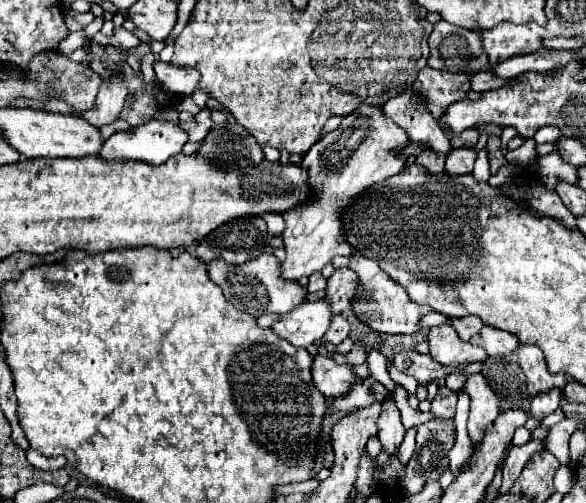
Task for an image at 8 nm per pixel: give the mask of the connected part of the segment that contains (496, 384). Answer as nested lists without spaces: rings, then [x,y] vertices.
[[[521,344],[519,350],[513,352],[513,354],[507,354],[507,356],[501,356],[501,358],[487,358],[483,362],[481,374],[485,376],[485,380],[489,382],[493,392],[501,398],[505,408],[529,410],[529,402],[537,394],[549,392],[553,388],[563,390],[567,386],[567,376],[565,374],[551,374],[547,370],[543,352],[537,346],[529,346],[529,344]]]

